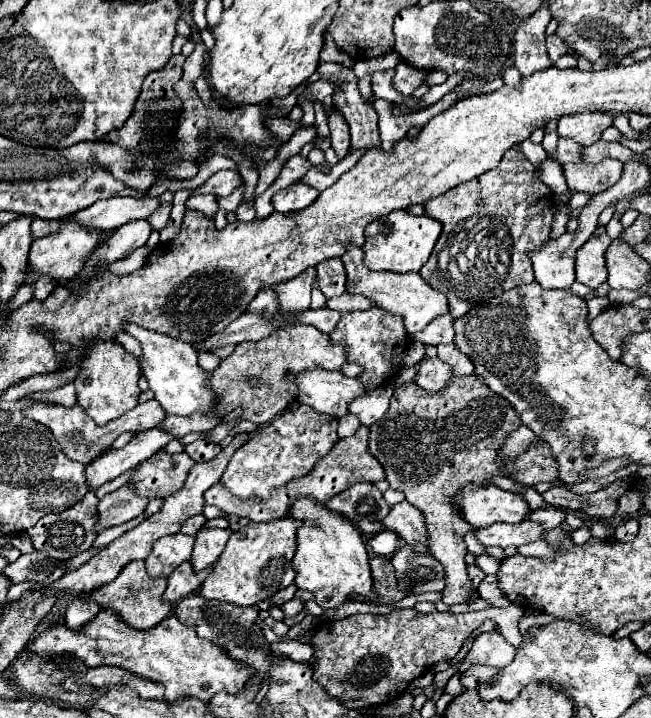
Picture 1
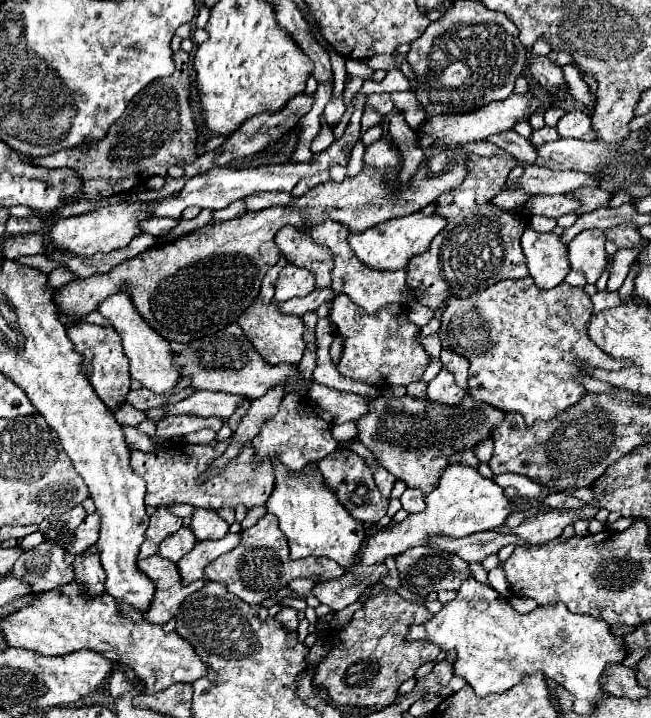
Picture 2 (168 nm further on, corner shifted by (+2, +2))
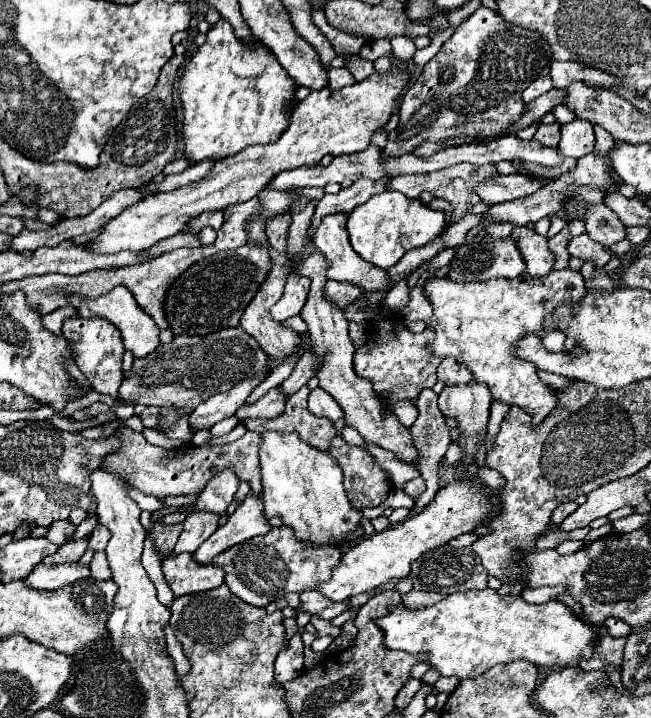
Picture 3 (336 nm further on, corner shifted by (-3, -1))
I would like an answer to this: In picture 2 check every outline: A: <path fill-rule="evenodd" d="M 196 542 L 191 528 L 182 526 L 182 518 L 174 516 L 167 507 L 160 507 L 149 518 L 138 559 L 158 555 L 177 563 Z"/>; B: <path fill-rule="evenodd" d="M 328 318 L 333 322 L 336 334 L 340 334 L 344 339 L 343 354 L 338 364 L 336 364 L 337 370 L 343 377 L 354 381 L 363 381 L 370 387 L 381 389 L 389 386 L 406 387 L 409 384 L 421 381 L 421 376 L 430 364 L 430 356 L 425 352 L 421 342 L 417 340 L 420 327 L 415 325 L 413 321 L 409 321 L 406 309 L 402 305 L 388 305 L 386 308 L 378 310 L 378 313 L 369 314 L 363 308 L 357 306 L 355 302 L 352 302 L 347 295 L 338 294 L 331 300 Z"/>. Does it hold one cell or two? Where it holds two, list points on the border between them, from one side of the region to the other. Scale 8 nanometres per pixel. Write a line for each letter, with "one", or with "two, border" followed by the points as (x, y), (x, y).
A: two, border (181, 524), (179, 529), (171, 533), (158, 546), (158, 554)
B: one

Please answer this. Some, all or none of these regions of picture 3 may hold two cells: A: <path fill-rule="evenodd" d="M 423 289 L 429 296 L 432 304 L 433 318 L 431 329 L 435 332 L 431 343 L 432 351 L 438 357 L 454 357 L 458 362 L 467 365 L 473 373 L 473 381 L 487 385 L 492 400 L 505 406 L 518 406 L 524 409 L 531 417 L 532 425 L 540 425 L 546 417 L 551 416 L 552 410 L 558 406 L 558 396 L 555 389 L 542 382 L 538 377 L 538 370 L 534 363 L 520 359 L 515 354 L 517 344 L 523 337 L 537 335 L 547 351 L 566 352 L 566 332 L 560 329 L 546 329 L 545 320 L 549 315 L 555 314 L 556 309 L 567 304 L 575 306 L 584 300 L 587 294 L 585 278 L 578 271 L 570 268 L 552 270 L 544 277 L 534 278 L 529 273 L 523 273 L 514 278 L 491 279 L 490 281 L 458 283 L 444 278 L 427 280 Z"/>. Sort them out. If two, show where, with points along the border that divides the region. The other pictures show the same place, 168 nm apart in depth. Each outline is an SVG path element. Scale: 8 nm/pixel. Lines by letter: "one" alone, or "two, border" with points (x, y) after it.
A: one

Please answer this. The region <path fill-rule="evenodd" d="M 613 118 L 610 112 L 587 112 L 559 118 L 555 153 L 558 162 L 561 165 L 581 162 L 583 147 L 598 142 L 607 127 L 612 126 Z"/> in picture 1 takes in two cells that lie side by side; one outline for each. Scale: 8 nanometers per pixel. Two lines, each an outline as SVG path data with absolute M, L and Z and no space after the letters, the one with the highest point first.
M587 112L563 116L558 119L557 134L561 138L575 140L583 147L598 142L608 126L612 126L614 115L610 112Z
M559 137L555 155L561 165L578 163L582 161L582 149L583 146L575 140Z

